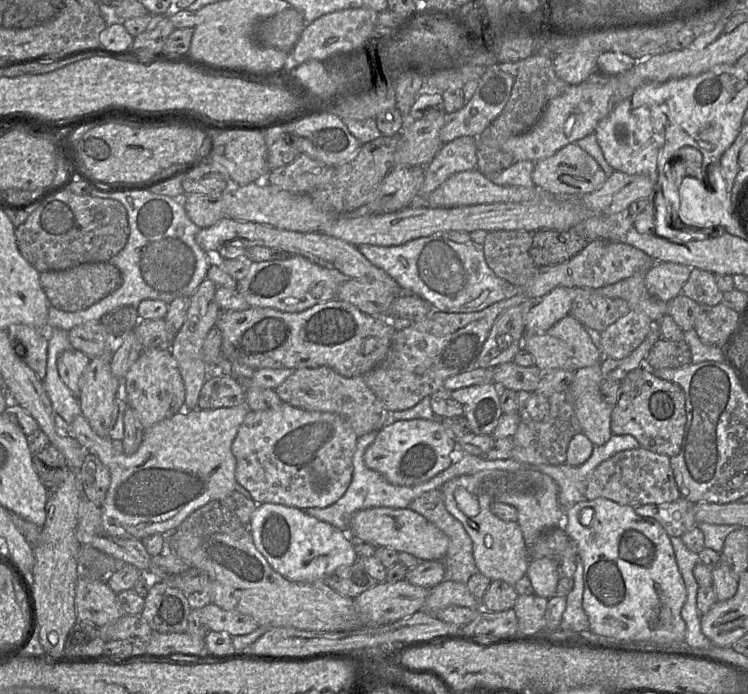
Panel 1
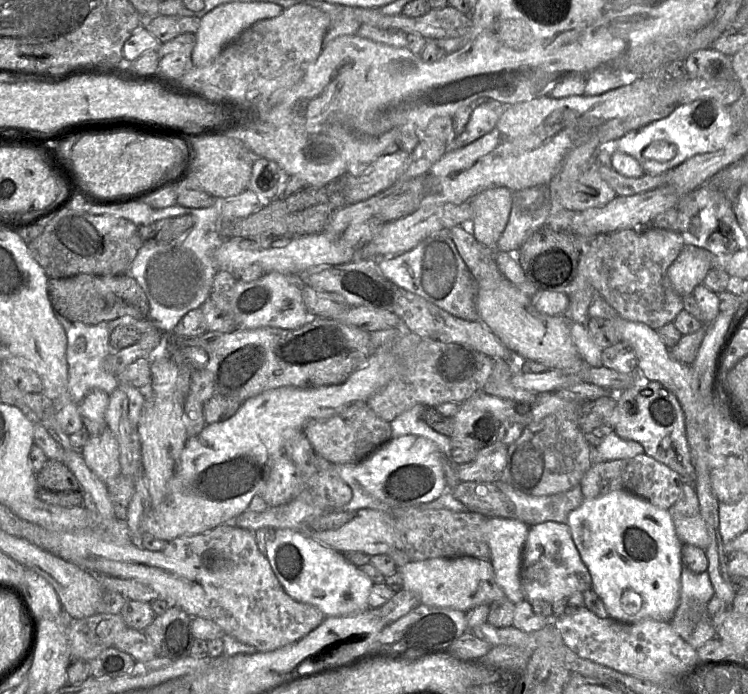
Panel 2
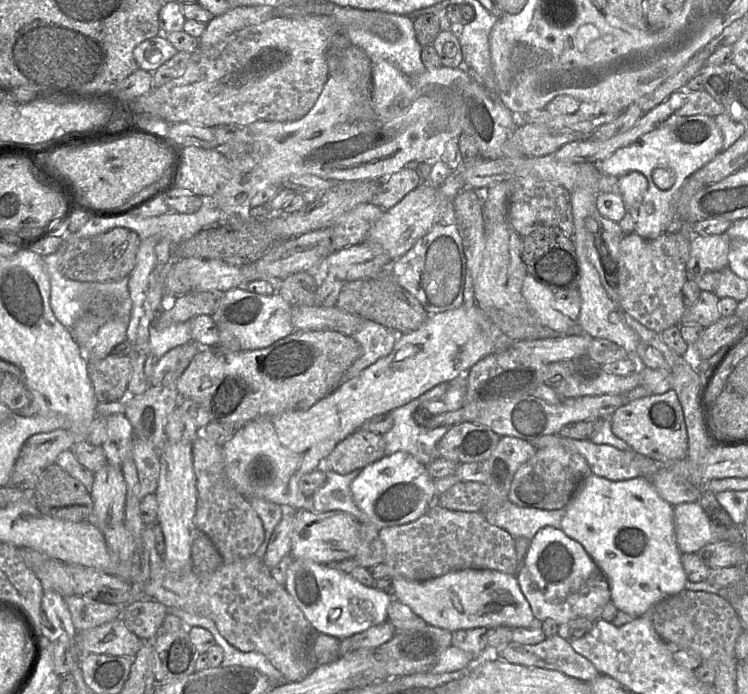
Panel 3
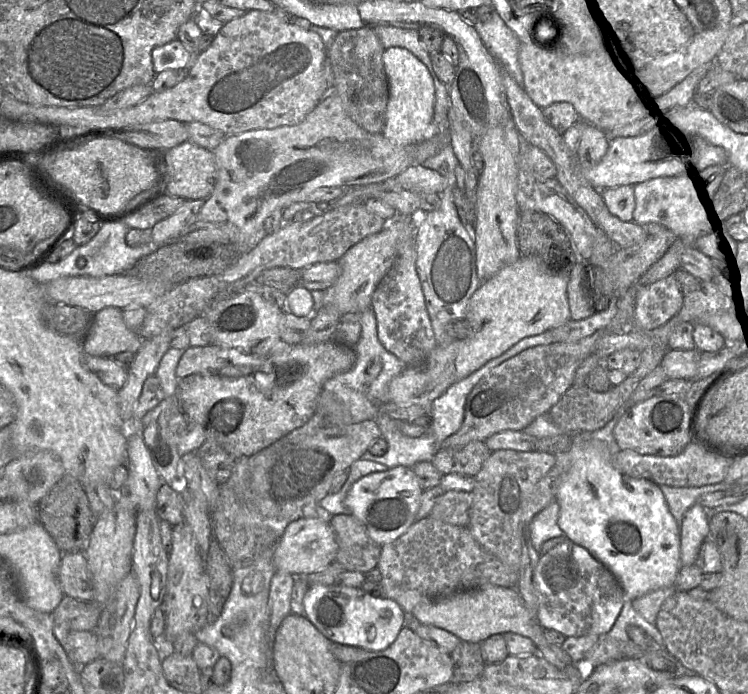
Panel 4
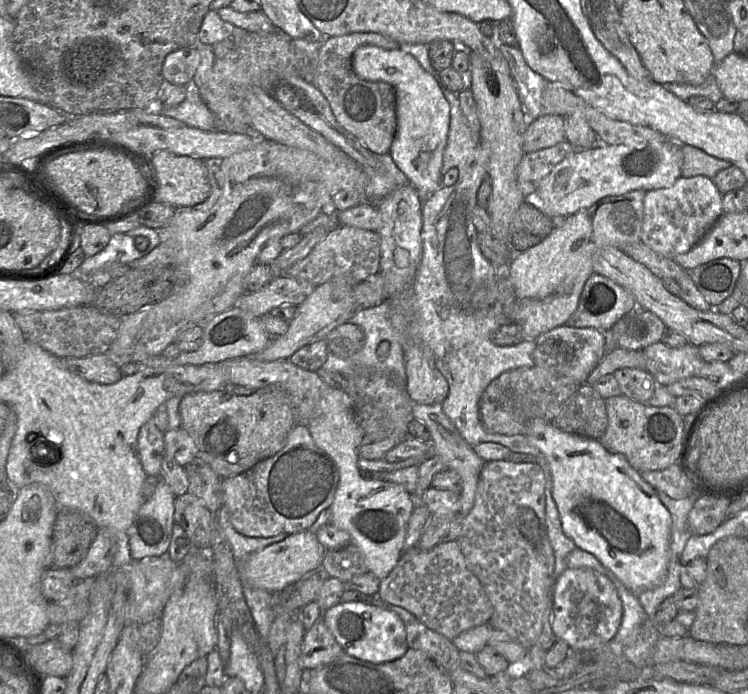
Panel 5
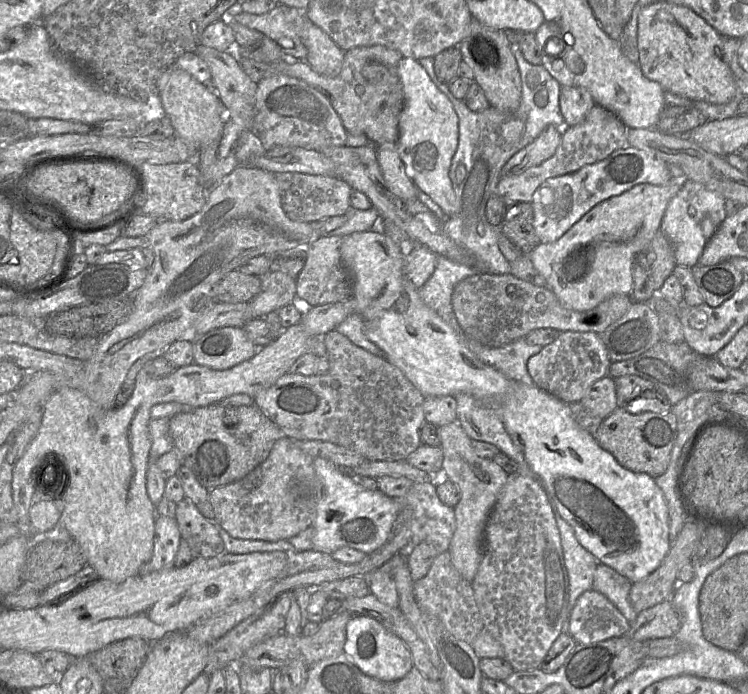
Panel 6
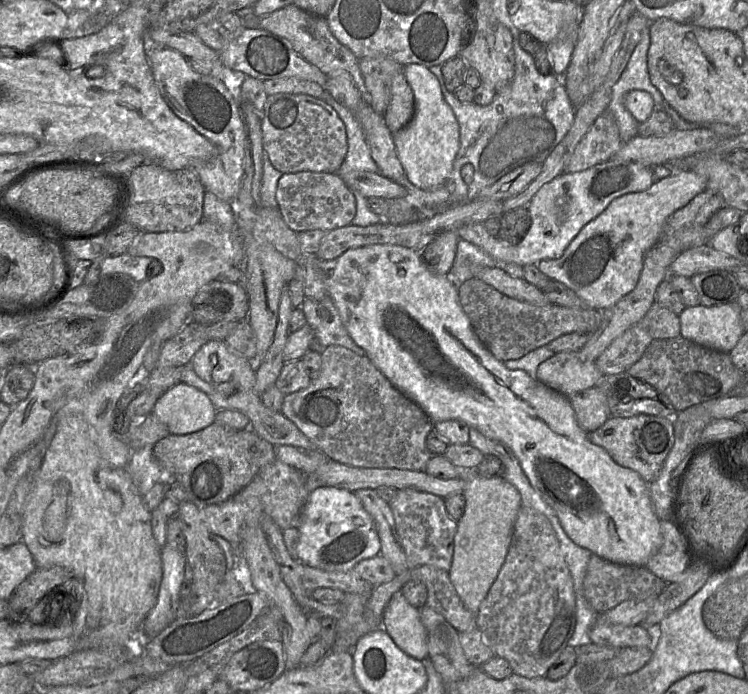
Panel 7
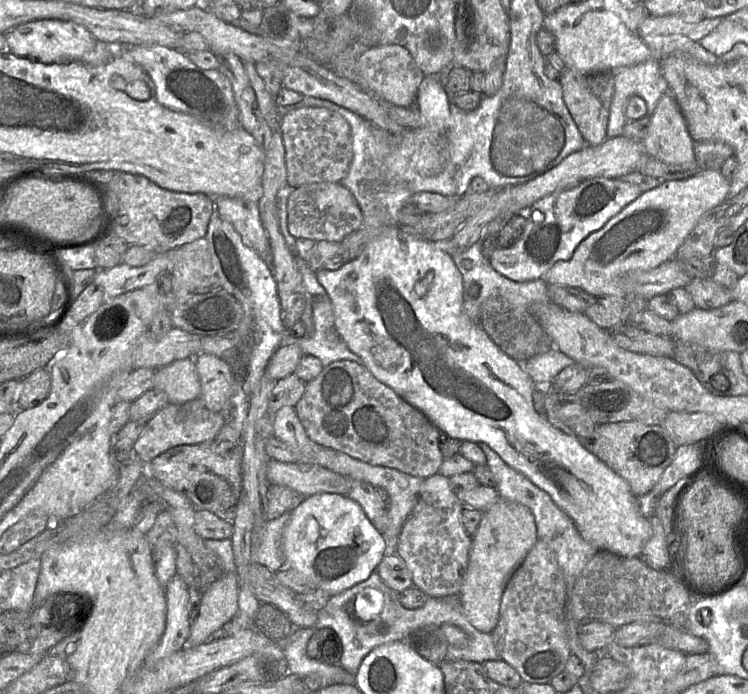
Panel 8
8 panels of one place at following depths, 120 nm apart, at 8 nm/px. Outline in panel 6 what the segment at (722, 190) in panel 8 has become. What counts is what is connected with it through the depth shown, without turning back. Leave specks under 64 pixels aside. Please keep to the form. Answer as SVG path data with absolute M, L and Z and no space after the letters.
M672 180L664 185L635 185L622 194L597 204L558 240L540 243L528 256L534 268L546 280L546 287L555 294L563 306L575 311L593 309L616 294L630 295L633 288L632 272L635 257L647 247L660 229L664 212L682 184L683 180Z

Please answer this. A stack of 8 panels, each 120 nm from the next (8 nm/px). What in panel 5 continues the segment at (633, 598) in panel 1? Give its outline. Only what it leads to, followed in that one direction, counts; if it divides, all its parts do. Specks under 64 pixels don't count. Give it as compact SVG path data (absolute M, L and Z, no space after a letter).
M535 420L525 434L529 441L537 448L538 453L548 462L553 479L553 498L558 508L562 530L565 535L573 540L577 547L594 555L605 568L611 571L632 592L640 593L643 590L648 590L661 585L667 576L671 516L667 508L659 499L656 490L630 465L624 455L609 451L605 448L600 439L564 432L555 427L551 421L545 420Z

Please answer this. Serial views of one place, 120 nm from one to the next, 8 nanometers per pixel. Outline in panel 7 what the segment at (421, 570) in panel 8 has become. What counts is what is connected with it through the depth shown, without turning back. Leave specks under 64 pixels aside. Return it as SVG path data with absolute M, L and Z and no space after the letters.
M404 488L400 490L390 505L410 569L432 565L450 571L457 522L450 517L446 510L444 499L425 491Z

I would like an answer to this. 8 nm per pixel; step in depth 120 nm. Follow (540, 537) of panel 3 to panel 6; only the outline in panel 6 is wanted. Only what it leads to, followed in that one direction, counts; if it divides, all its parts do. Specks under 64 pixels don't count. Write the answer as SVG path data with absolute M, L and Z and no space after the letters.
M591 589L585 591L572 608L567 632L578 644L591 644L623 636L630 627L605 595Z

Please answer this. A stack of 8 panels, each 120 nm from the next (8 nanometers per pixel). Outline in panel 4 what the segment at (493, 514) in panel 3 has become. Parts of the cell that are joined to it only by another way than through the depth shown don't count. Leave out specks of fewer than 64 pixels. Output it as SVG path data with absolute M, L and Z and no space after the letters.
M552 501L536 514L529 524L529 540L540 555L567 539L558 525L559 513L557 501Z

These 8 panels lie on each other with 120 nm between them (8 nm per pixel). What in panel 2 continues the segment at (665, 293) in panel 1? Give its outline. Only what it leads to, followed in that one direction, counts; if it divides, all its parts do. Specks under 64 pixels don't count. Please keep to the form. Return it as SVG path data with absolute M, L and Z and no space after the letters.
M686 245L670 265L668 278L681 297L691 294L694 288L703 282L704 277L713 268L712 254L704 248Z

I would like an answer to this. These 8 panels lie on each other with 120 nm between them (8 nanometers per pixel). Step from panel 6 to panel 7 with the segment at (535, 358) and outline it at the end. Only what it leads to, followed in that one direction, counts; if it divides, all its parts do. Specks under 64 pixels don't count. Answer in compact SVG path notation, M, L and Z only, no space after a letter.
M579 351L555 353L537 368L537 380L567 398L595 387L603 376L596 361L581 359Z

